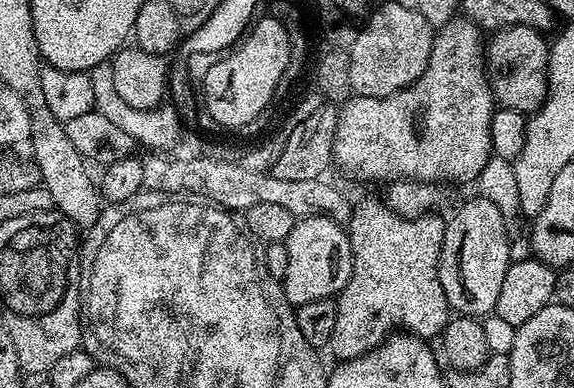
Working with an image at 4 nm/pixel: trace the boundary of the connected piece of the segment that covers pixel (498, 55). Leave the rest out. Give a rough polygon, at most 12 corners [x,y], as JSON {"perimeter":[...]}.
{"perimeter":[[517,23],[492,32],[489,87],[532,113],[549,92],[546,36]]}

